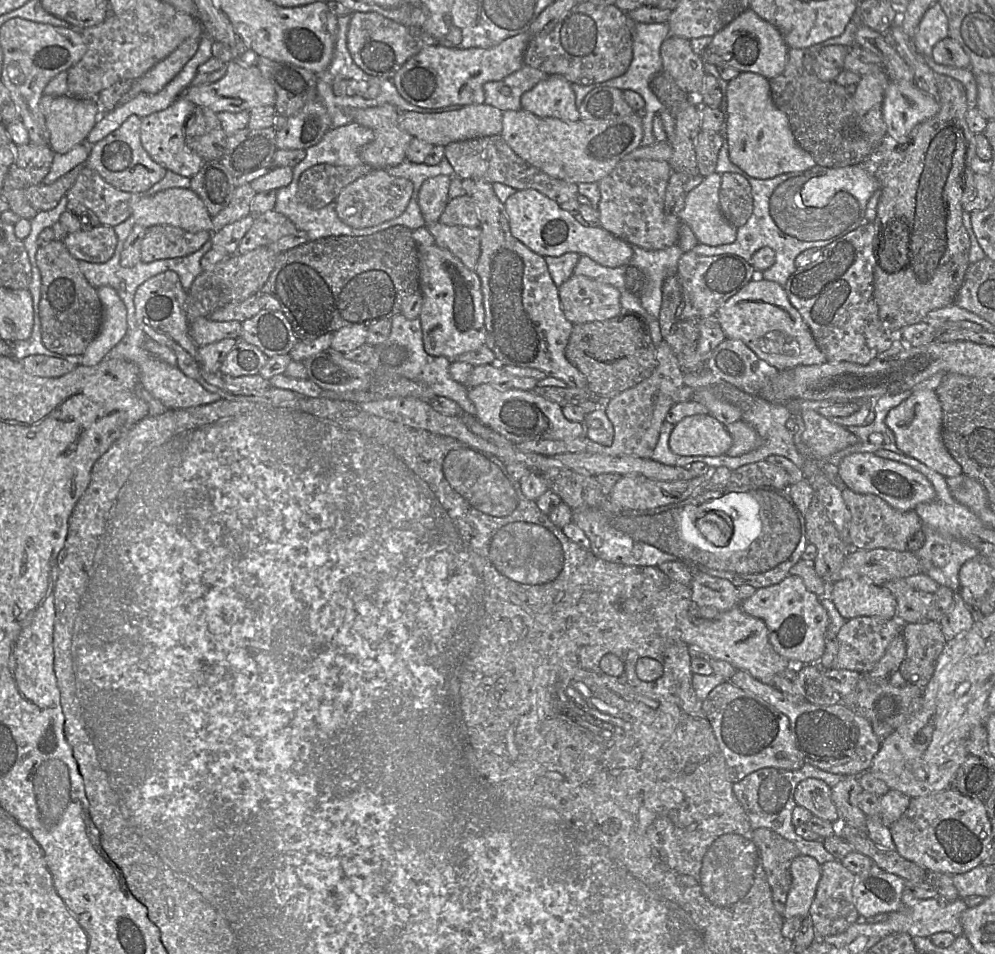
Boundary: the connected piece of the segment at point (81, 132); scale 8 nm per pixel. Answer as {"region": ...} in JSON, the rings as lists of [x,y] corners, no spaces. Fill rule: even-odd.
{"region":[[[68,95],[55,97],[46,125],[50,133],[50,147],[65,154],[75,146],[87,142],[87,136],[101,115],[96,99],[74,98]]]}

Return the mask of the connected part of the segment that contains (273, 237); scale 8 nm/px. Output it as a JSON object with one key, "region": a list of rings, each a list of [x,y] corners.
{"region":[[[275,210],[254,216],[253,225],[238,246],[237,253],[239,254],[245,254],[259,247],[270,246],[282,237],[298,231],[289,218]]]}

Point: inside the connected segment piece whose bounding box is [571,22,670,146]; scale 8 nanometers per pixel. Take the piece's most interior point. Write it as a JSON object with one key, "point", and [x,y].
{"point":[646,62]}

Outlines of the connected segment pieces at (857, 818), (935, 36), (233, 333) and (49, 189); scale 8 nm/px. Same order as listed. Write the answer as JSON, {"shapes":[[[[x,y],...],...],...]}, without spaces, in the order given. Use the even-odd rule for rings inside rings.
{"shapes":[[[[845,776],[831,787],[831,791],[841,817],[840,823],[865,833],[867,816],[858,803],[858,796],[863,791],[858,776]]],[[[938,2],[934,3],[922,17],[914,35],[914,45],[918,53],[932,56],[936,43],[948,37],[948,20]]],[[[199,317],[190,323],[190,336],[195,344],[205,346],[222,339],[240,339],[242,324],[239,321],[212,321]]],[[[74,168],[52,184],[28,185],[24,188],[25,196],[37,211],[51,210],[67,195],[78,175],[78,170]]]]}

